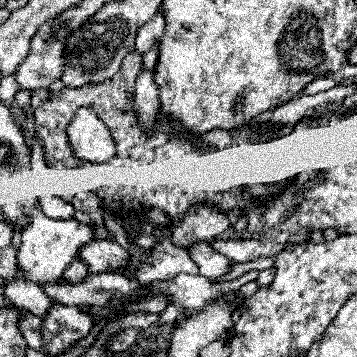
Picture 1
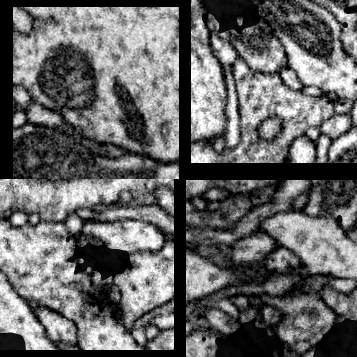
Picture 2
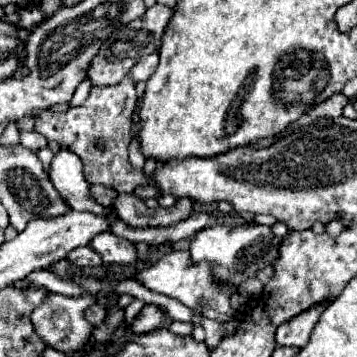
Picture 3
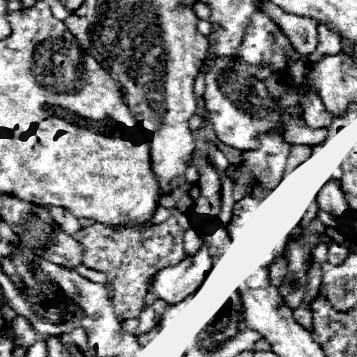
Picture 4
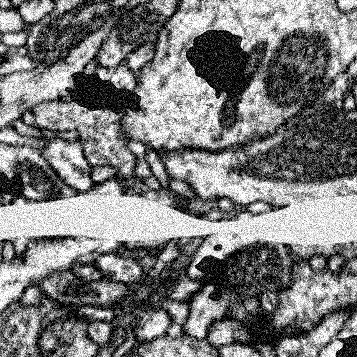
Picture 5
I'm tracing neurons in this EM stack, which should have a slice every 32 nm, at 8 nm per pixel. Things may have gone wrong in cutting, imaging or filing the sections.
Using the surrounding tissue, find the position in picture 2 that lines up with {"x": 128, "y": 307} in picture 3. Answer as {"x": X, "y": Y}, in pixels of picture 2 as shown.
{"x": 235, "y": 308}

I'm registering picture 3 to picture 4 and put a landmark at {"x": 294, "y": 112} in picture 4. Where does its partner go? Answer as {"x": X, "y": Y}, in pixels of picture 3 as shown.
{"x": 223, "y": 307}

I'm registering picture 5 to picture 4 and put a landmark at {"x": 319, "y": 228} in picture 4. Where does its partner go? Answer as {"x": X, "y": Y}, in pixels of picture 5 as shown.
{"x": 125, "y": 313}

